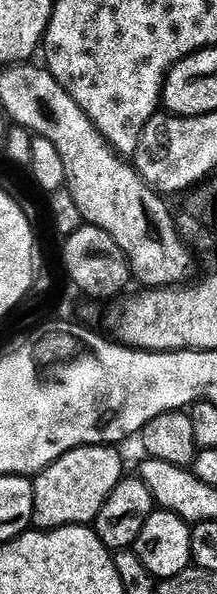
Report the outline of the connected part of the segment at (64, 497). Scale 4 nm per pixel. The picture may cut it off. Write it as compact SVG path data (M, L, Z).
M116 445L80 446L52 462L33 478L35 512L33 526L38 530L58 530L64 526L88 526L96 523L99 512L123 475L125 462Z

